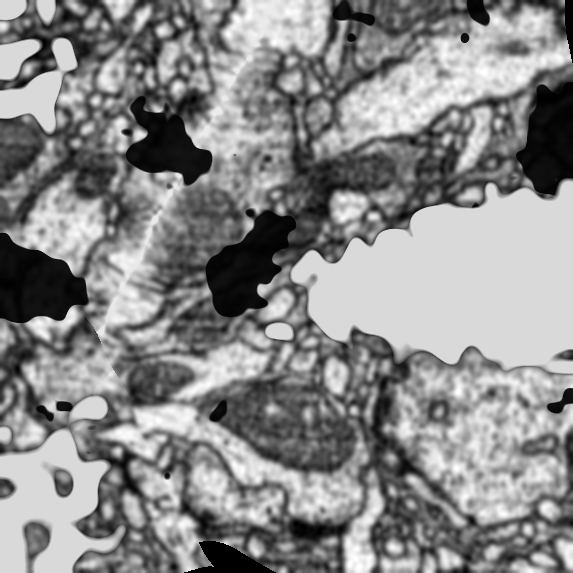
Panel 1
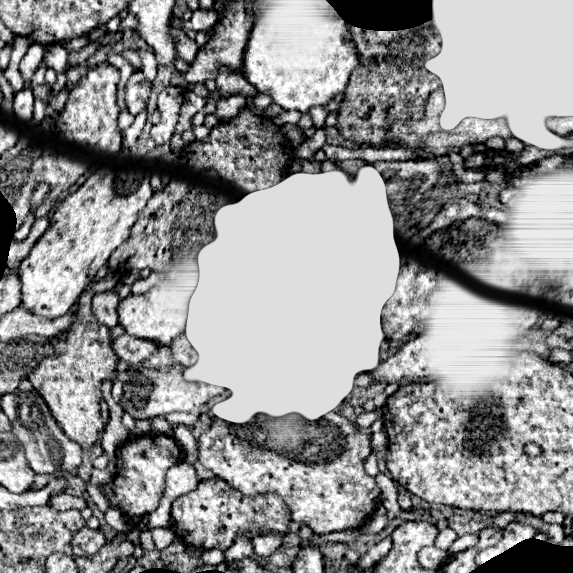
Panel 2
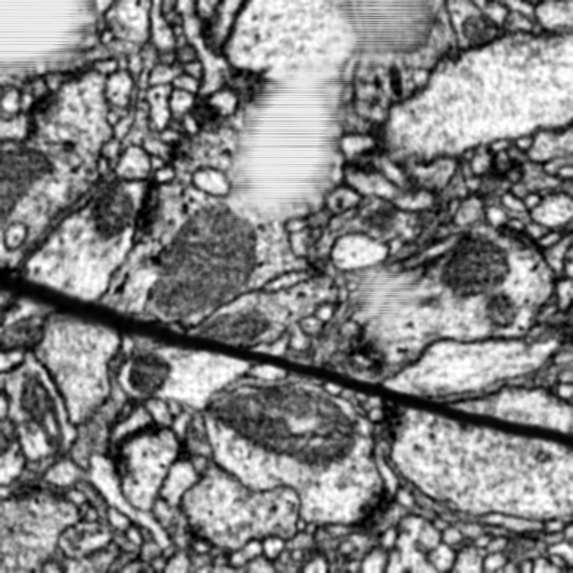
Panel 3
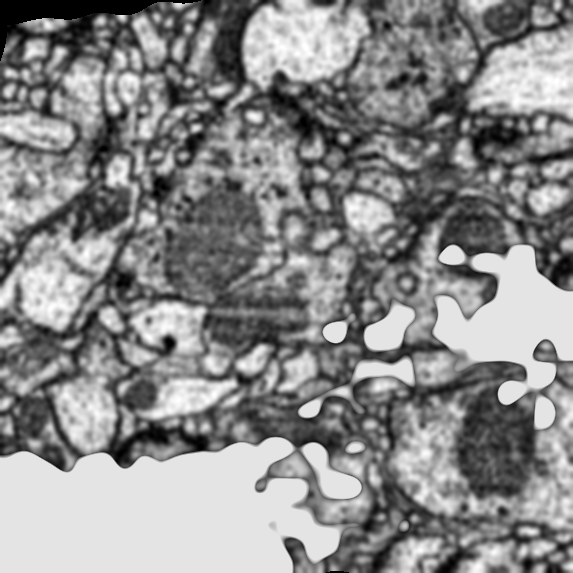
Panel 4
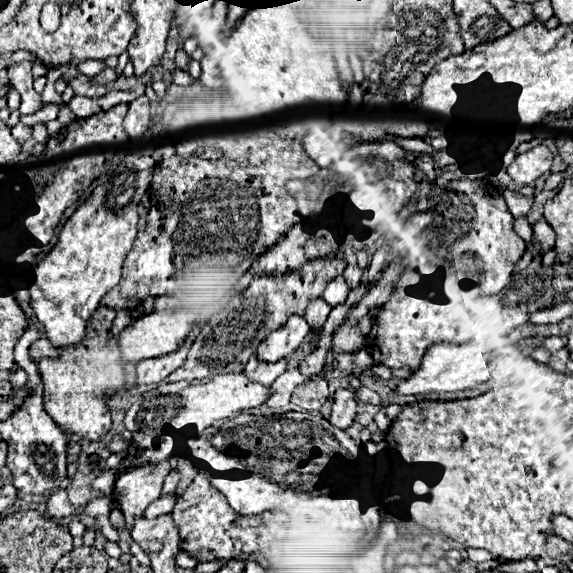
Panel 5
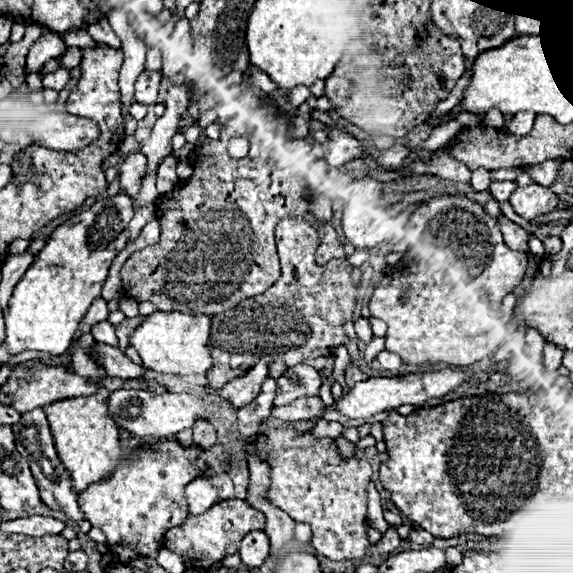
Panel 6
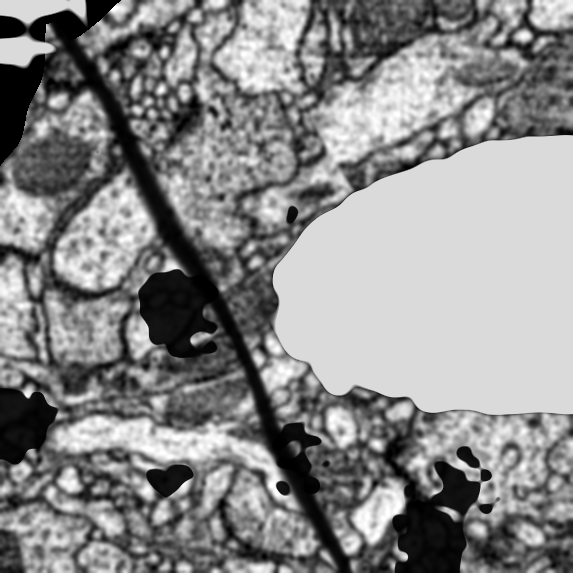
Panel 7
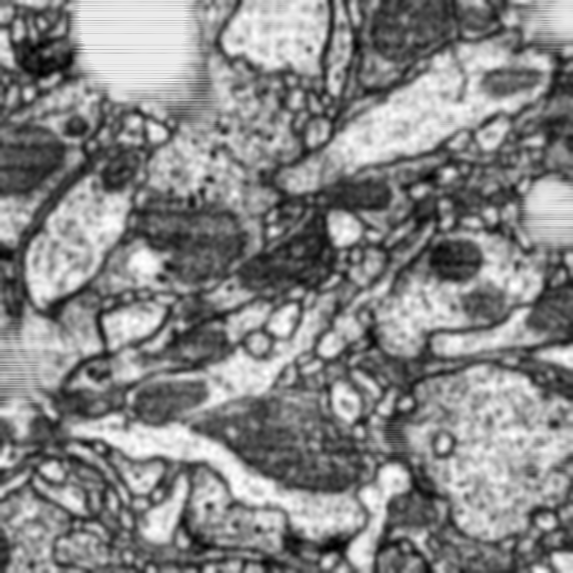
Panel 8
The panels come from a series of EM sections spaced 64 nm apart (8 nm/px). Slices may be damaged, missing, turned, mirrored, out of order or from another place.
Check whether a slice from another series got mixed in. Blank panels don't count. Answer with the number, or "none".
none

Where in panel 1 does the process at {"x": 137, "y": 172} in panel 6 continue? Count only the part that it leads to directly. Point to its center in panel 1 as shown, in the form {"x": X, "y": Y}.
{"x": 117, "y": 135}

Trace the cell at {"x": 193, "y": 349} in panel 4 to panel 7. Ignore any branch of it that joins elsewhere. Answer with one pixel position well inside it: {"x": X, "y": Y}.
{"x": 144, "y": 332}

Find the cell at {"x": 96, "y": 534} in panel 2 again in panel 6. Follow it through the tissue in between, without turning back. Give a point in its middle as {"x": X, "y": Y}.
{"x": 78, "y": 561}

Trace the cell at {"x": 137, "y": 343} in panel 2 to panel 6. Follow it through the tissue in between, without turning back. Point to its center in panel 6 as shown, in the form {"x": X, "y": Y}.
{"x": 115, "y": 360}

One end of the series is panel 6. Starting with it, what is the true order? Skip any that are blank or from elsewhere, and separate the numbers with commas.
6, 4, 2, 3, 5, 1, 8, 7

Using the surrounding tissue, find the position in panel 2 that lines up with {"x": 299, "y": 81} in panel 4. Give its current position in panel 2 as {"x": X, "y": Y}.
{"x": 287, "y": 106}

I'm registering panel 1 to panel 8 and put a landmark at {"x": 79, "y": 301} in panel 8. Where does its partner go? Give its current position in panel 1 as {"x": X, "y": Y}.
{"x": 81, "y": 330}

